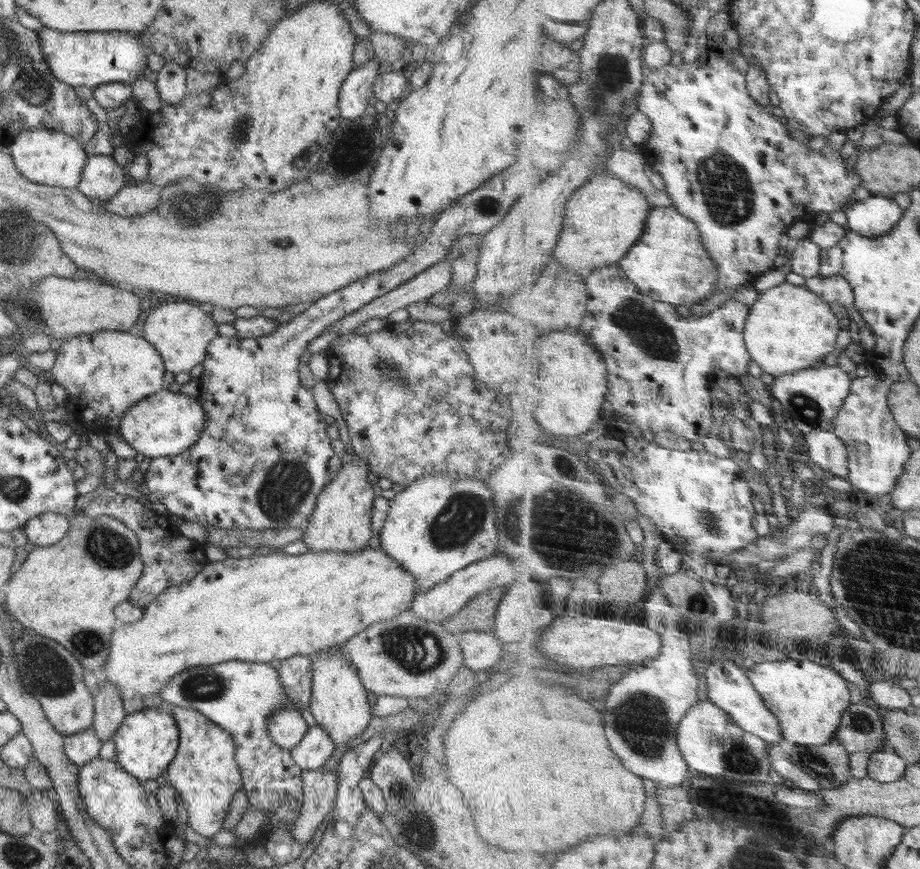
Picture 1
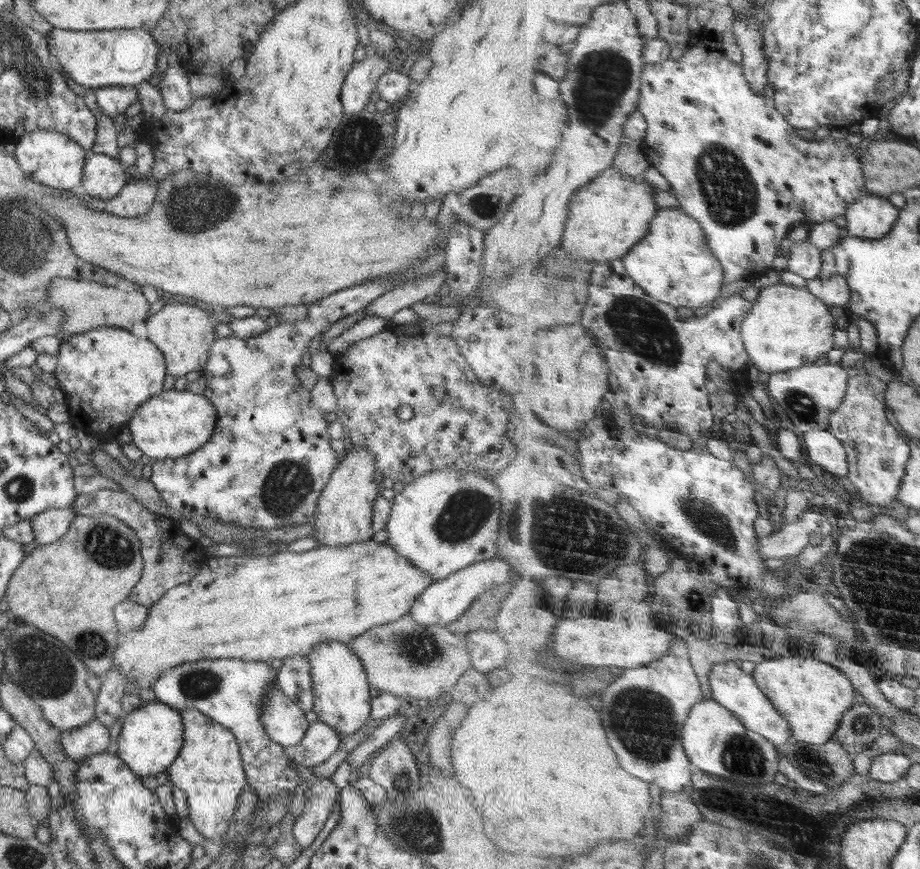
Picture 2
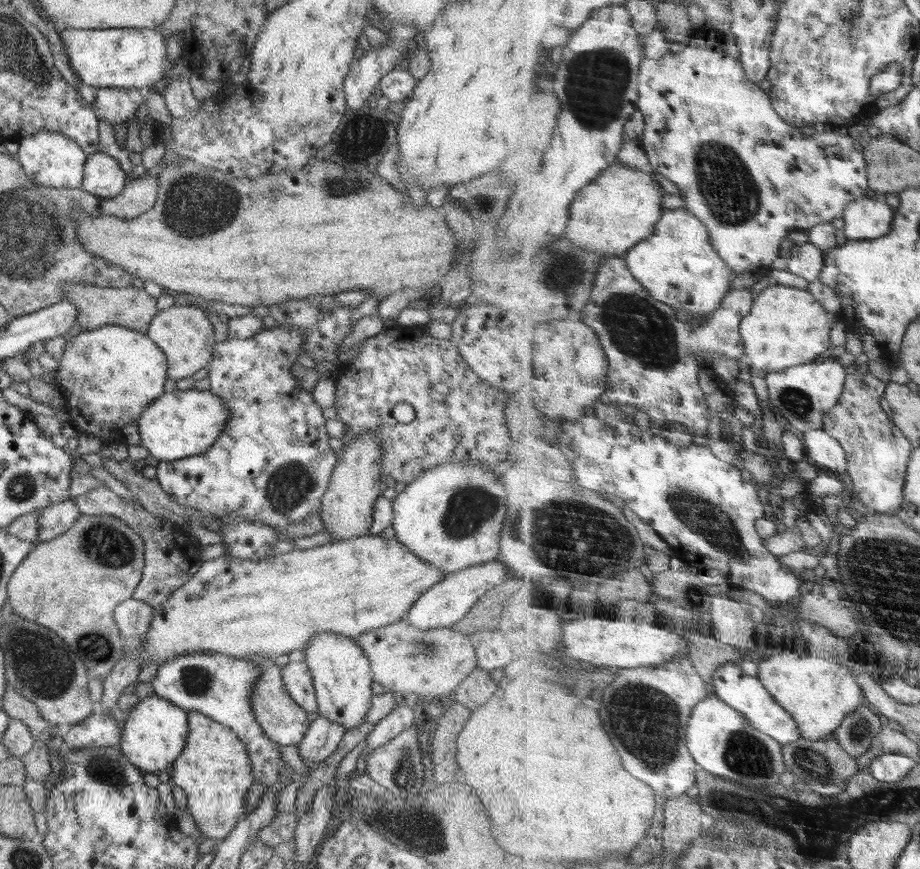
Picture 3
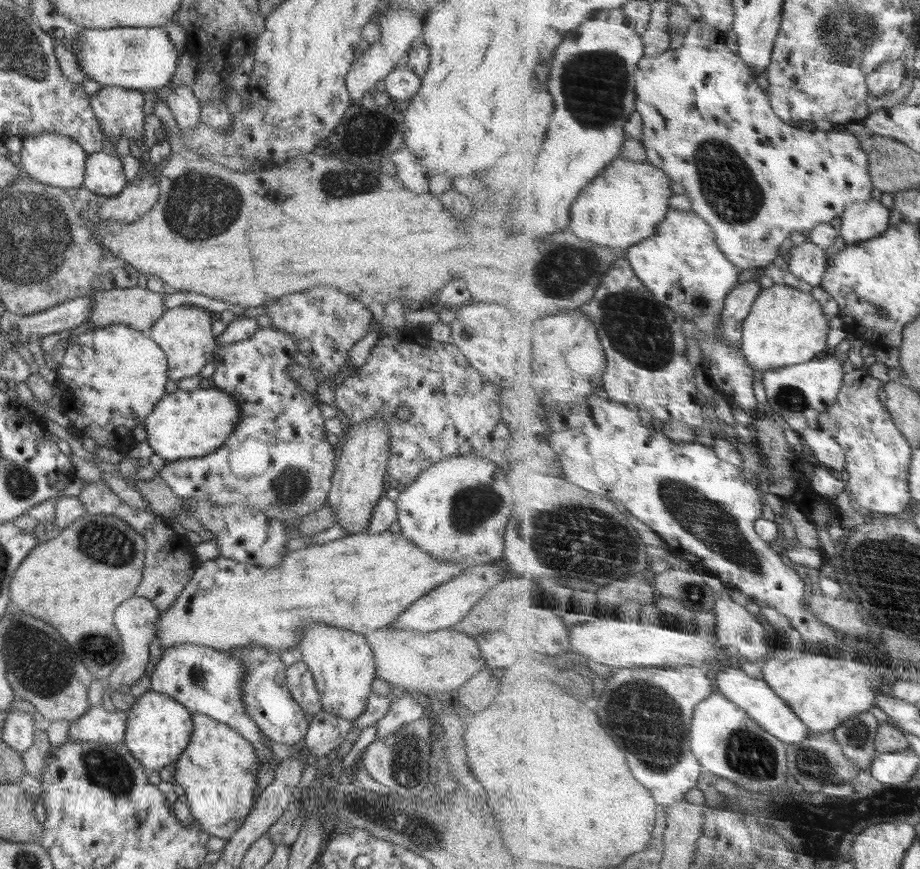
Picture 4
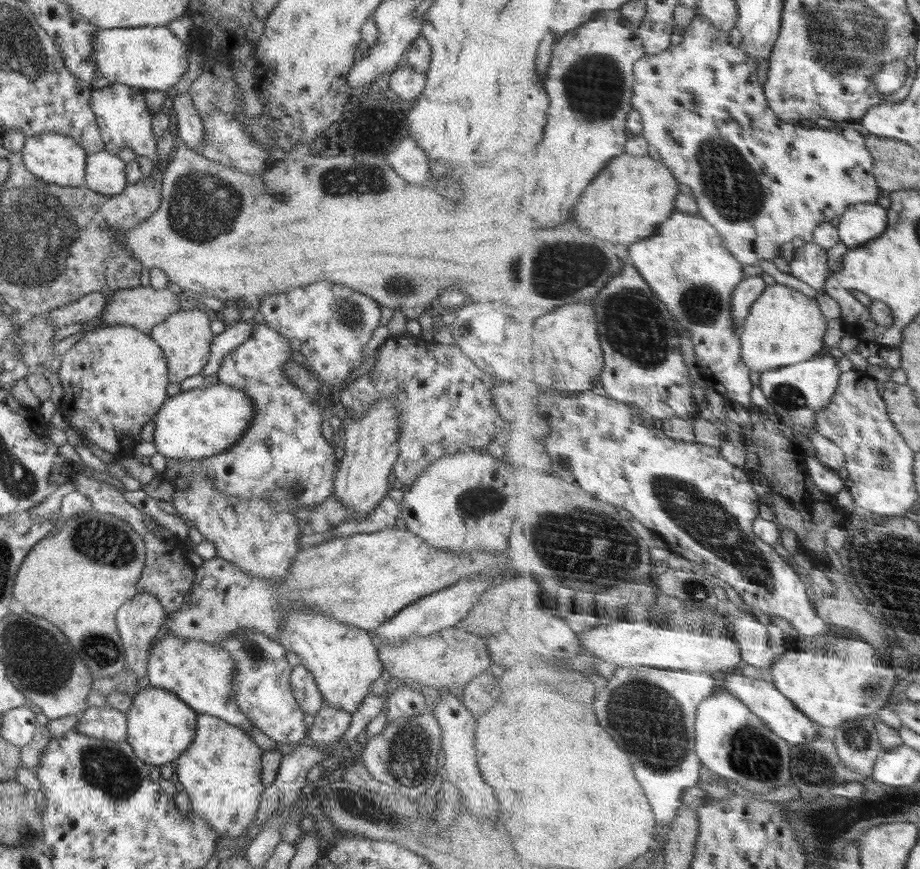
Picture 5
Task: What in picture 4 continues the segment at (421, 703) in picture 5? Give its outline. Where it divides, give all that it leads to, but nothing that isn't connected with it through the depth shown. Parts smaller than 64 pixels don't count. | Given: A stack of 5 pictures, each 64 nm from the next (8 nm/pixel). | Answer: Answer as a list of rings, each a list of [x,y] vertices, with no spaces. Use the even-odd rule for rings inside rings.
[[[397,691],[390,698],[387,714],[377,723],[376,739],[386,739],[386,736],[395,734],[404,724],[419,720],[426,714],[424,707],[409,692]]]

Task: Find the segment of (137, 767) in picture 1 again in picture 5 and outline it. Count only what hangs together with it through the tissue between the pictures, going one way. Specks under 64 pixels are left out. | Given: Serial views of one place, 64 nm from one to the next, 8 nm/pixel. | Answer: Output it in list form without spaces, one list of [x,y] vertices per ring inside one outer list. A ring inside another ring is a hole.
[[[150,685],[133,695],[132,700],[126,710],[128,743],[140,760],[151,767],[173,764],[192,744],[199,714],[176,694]]]

